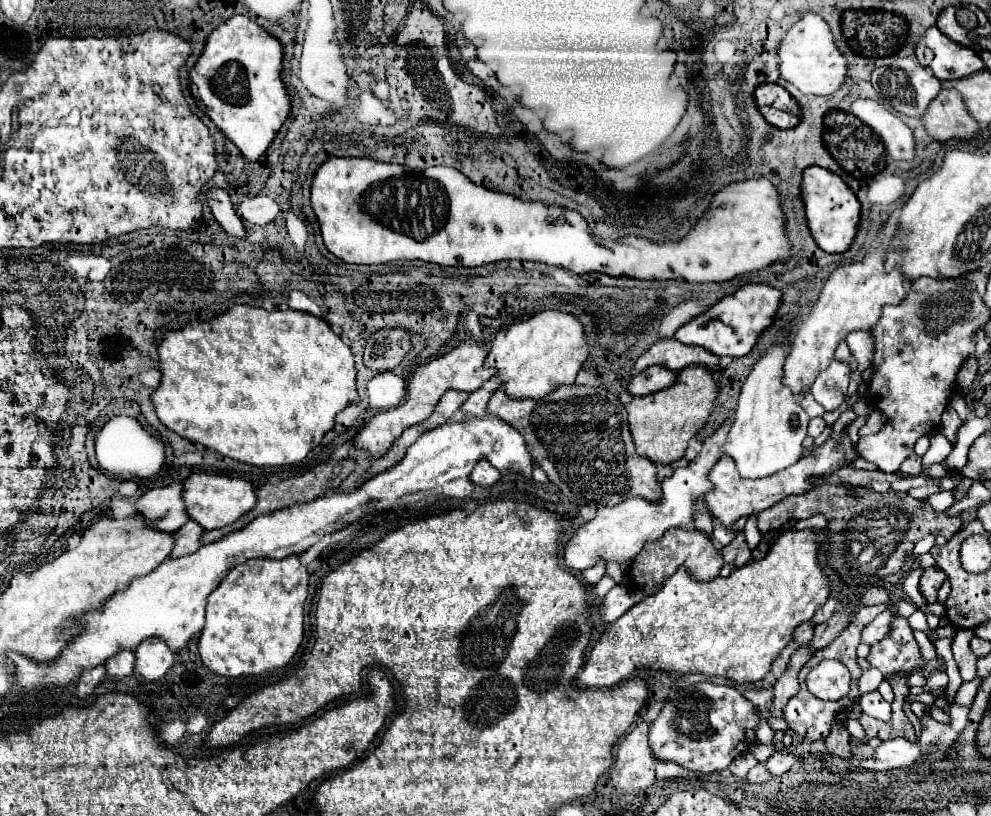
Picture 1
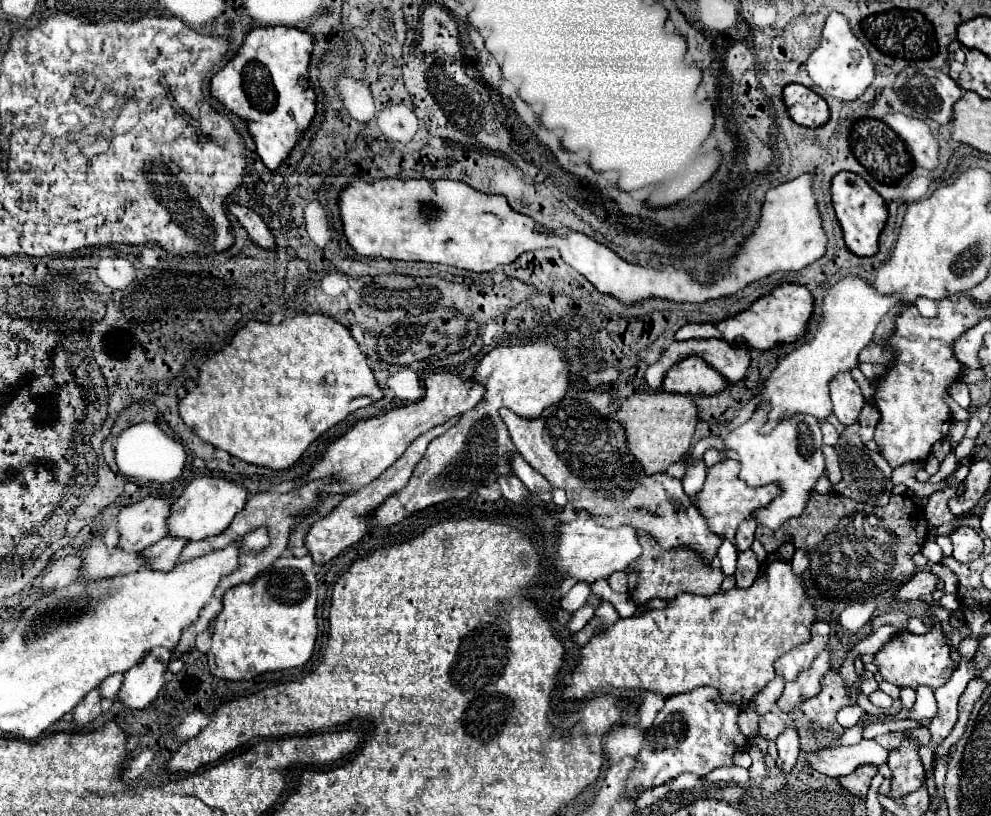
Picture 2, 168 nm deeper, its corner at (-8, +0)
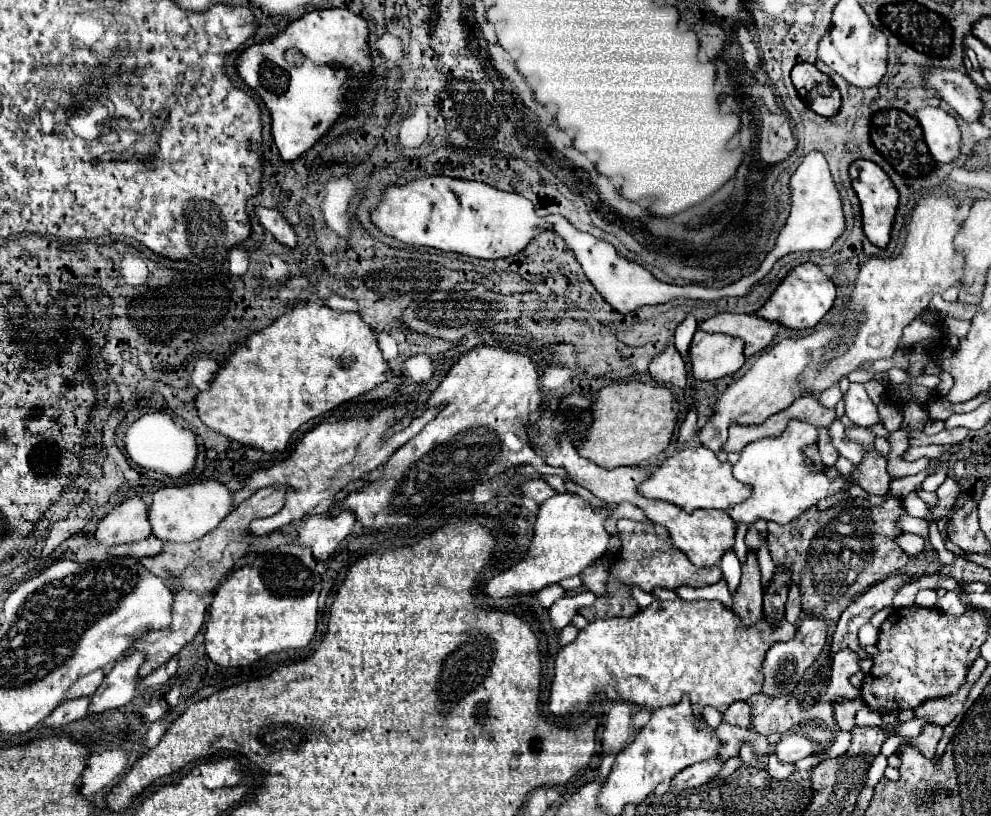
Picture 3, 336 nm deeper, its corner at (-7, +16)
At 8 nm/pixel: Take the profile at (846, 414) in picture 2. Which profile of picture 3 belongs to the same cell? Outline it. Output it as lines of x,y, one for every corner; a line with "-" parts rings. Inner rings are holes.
851,384
849,390
845,392
843,400
845,400
845,412
847,412
847,416
857,426
869,428
869,426
875,426
875,424
881,422
879,412
877,412
877,406
867,396
863,384

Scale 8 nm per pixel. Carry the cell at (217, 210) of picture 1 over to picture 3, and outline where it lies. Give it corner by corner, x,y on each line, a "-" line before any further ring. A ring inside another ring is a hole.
257,208
257,216
261,220
261,226
265,230
269,230
277,242
295,248
297,246
297,236
293,226
277,212
277,210
269,210
269,208

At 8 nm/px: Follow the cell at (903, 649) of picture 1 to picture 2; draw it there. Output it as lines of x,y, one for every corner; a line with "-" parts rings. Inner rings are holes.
932,630
932,634
910,634
910,632
898,632
896,638
886,642
880,652
874,656
874,664
878,666
882,678
896,686
920,686
926,684
928,688
938,688
948,682
952,670
956,668
950,660
950,648
946,644
946,638
942,630

